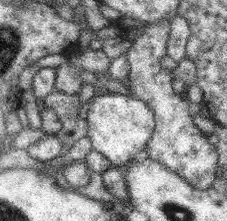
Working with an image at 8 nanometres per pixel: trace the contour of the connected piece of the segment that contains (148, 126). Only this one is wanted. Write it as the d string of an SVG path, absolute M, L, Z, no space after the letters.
M111 92L94 97L85 120L91 148L104 155L112 166L120 167L123 173L130 161L145 154L146 143L155 127L153 111L144 101Z

